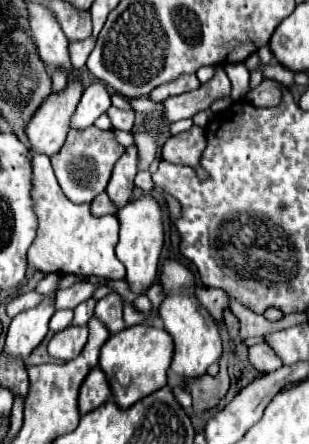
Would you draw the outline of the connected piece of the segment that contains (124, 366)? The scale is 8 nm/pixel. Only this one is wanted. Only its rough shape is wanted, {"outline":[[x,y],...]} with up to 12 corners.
{"outline":[[134,325],[102,345],[118,407],[166,385],[172,339]]}

